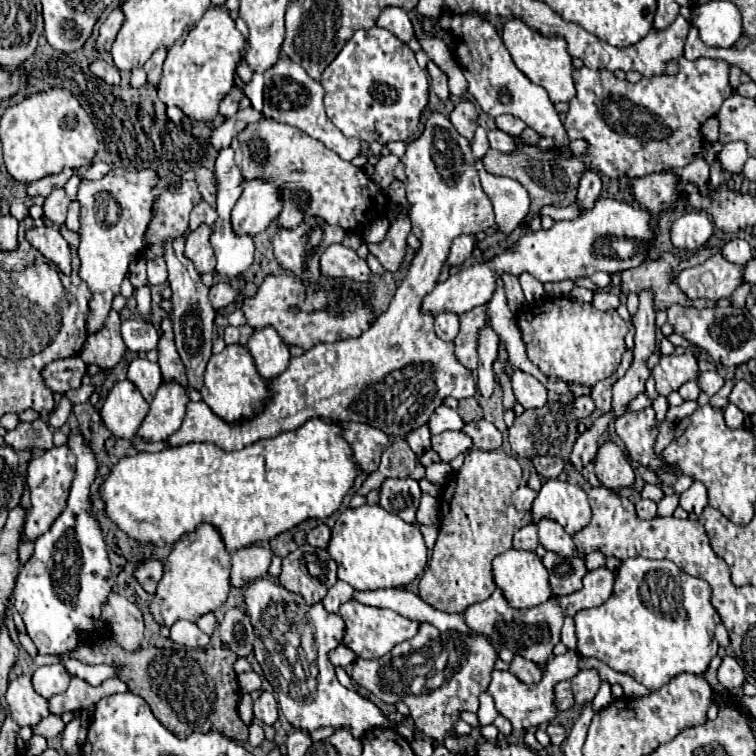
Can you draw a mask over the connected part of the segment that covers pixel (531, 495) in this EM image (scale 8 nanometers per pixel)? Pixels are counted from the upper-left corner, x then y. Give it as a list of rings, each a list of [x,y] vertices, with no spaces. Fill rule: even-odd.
[[[520,484],[520,488],[518,488],[518,490],[514,492],[514,496],[512,496],[512,502],[514,502],[516,510],[524,512],[524,510],[530,510],[530,508],[532,508],[534,498],[536,498],[536,492],[530,490],[526,484]]]

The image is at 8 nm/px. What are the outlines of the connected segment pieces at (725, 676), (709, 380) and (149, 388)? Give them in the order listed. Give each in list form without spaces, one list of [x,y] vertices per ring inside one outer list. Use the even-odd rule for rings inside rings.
[[[726,656],[718,668],[718,680],[724,688],[734,690],[734,688],[740,688],[746,678],[744,678],[744,670],[740,668],[740,664],[732,656]]]
[[[708,370],[708,372],[698,372],[696,384],[702,392],[706,392],[708,396],[714,396],[722,386],[724,386],[724,378],[720,376],[720,372],[716,370]]]
[[[136,358],[128,366],[128,380],[134,382],[134,386],[140,390],[146,402],[152,402],[158,386],[162,384],[162,372],[156,362],[150,362],[146,358]]]

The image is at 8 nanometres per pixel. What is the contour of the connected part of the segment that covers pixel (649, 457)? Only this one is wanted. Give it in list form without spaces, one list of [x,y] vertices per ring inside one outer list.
[[[648,406],[640,412],[628,412],[624,418],[614,422],[616,434],[622,434],[622,442],[626,444],[630,458],[650,470],[662,468],[662,458],[654,454],[654,440],[658,434],[654,410]]]

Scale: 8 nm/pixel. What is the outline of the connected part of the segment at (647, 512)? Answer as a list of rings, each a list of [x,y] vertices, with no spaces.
[[[640,500],[636,504],[636,514],[642,520],[652,520],[656,516],[656,502],[652,502],[652,500]]]

